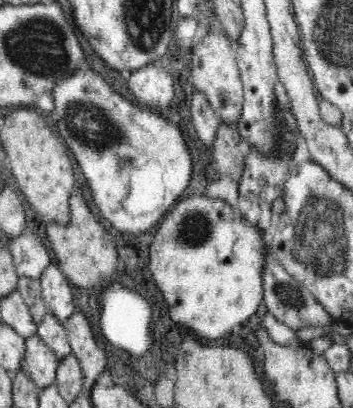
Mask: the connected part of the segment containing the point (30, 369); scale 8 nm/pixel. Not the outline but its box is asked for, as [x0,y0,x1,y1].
[21,333,60,389]

